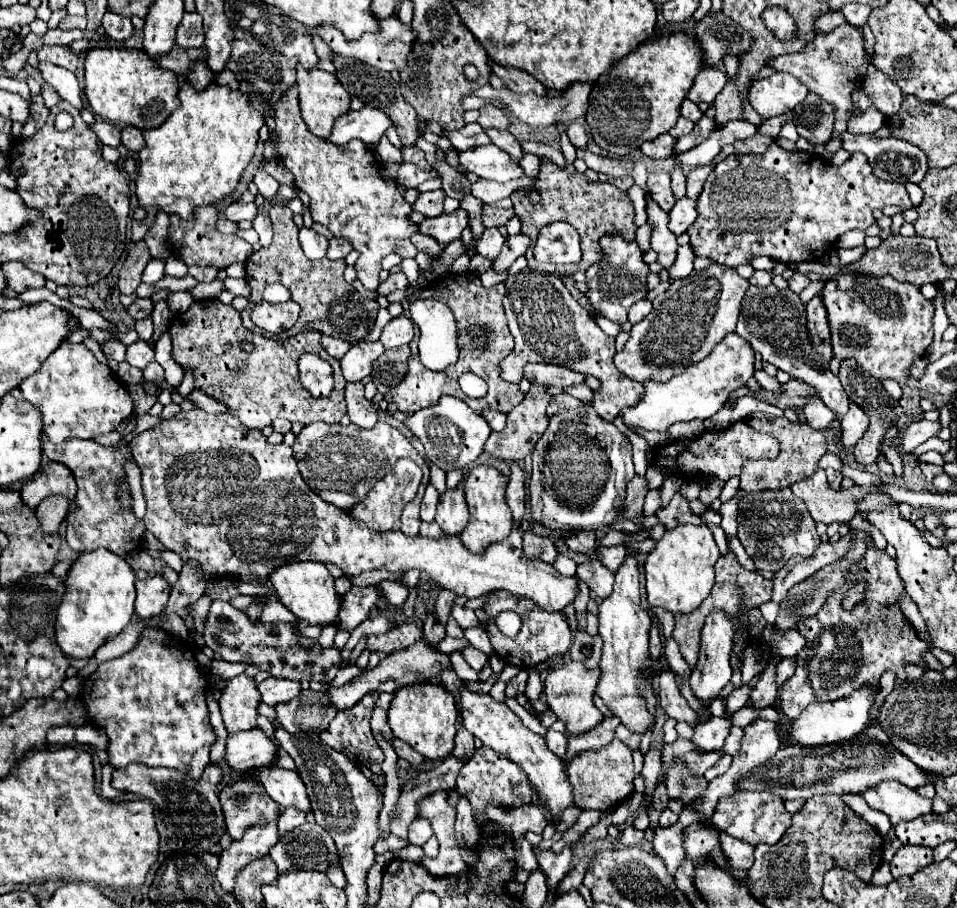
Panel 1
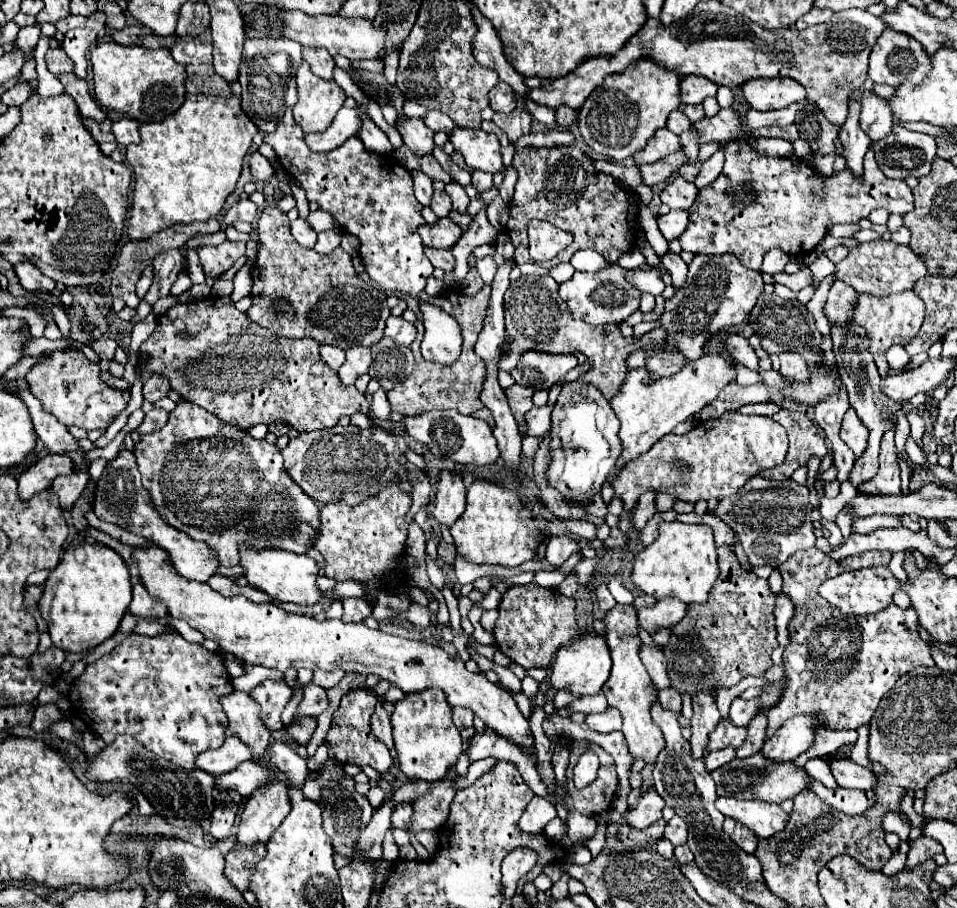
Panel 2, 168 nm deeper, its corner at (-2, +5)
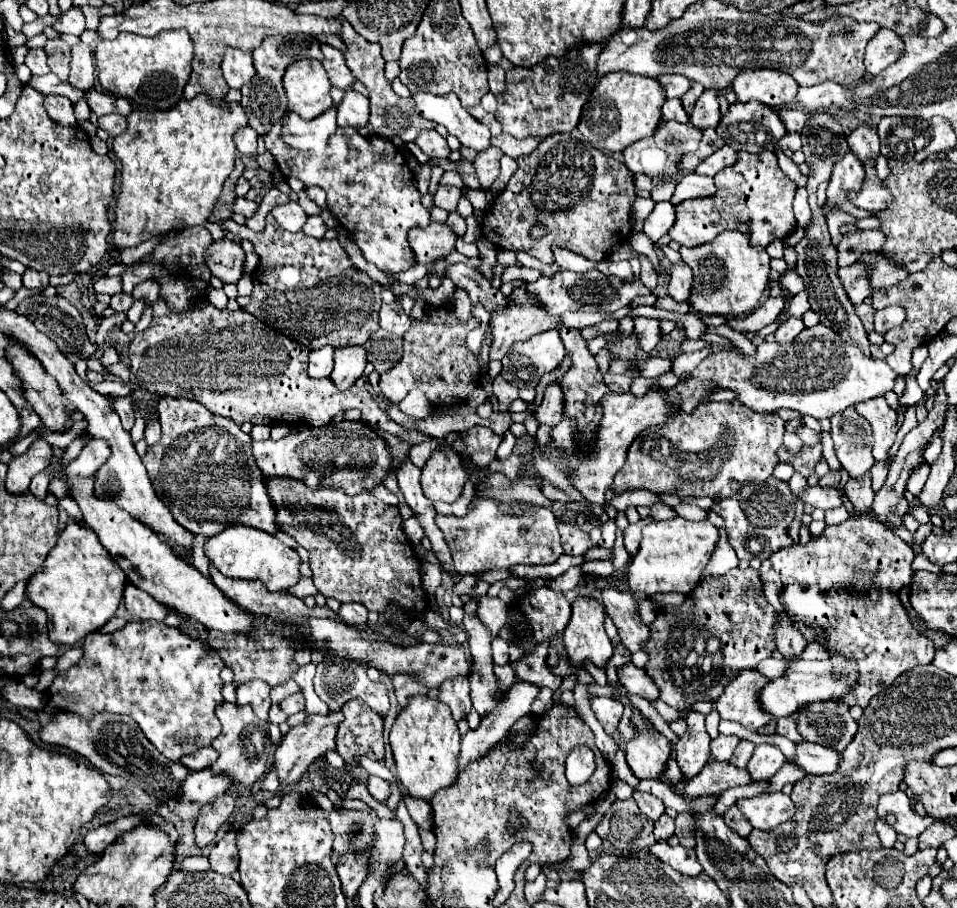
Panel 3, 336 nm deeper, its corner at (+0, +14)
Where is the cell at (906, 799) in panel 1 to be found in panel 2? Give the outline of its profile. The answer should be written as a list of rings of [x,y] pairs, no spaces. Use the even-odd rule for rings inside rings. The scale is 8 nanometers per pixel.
[[[833,757],[829,759],[829,767],[839,787],[861,791],[869,791],[873,787],[873,773],[867,767],[861,767],[855,761],[851,761],[849,757]]]

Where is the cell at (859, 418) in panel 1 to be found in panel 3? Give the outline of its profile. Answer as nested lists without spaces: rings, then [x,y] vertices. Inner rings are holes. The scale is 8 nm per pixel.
[[[853,406],[831,418],[831,438],[837,458],[849,476],[859,478],[875,464],[871,456],[871,424],[859,416]]]

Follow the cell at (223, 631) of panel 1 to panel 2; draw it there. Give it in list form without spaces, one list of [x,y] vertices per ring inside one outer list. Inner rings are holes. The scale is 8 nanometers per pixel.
[[[135,545],[133,547],[133,561],[139,569],[139,579],[141,583],[145,583],[145,589],[149,591],[149,595],[161,603],[167,605],[167,611],[173,619],[183,619],[187,621],[193,629],[197,629],[199,633],[203,633],[207,639],[217,641],[223,651],[235,655],[237,659],[249,663],[249,665],[265,665],[277,671],[285,671],[285,669],[323,669],[323,671],[335,671],[335,667],[343,669],[343,671],[355,671],[361,675],[377,675],[379,679],[389,681],[391,685],[403,689],[405,693],[419,693],[431,687],[437,687],[445,693],[445,699],[451,707],[469,707],[477,717],[483,719],[483,723],[487,723],[489,727],[493,727],[499,735],[503,735],[505,739],[517,743],[519,747],[523,747],[525,751],[533,749],[533,735],[529,731],[529,723],[523,717],[523,713],[519,711],[515,699],[499,689],[495,683],[491,683],[485,673],[471,673],[465,669],[465,663],[461,661],[459,655],[449,655],[445,653],[441,647],[435,645],[427,645],[427,643],[419,643],[419,641],[411,641],[411,639],[403,639],[403,637],[395,637],[389,633],[383,633],[379,629],[369,629],[363,623],[343,623],[339,619],[325,619],[325,621],[317,621],[313,617],[305,617],[305,615],[293,615],[283,611],[281,607],[275,605],[257,605],[249,599],[245,599],[243,595],[233,595],[233,597],[223,597],[219,593],[215,593],[207,583],[199,583],[199,581],[187,581],[181,579],[181,575],[175,571],[169,553],[163,551],[157,545]]]

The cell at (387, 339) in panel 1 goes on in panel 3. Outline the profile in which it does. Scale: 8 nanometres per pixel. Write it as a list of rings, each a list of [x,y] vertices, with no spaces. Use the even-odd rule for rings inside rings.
[[[393,302],[393,304],[383,304],[381,306],[379,324],[381,324],[383,330],[389,330],[397,336],[403,336],[411,326],[411,318],[403,312],[399,302]]]

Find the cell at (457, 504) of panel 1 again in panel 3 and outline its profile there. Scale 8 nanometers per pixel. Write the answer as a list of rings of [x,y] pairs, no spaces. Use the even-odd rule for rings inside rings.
[[[437,450],[421,470],[421,486],[431,502],[455,502],[461,496],[467,472],[453,450]]]

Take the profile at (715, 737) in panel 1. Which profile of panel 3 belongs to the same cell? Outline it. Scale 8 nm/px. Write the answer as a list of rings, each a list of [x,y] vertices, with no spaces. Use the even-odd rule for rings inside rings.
[[[833,656],[829,660],[797,660],[791,662],[789,668],[781,678],[769,680],[767,686],[759,692],[759,706],[773,718],[783,718],[795,712],[799,706],[807,702],[817,702],[817,700],[831,700],[833,696],[845,694],[857,680],[857,666],[853,662],[847,662],[841,656]]]

